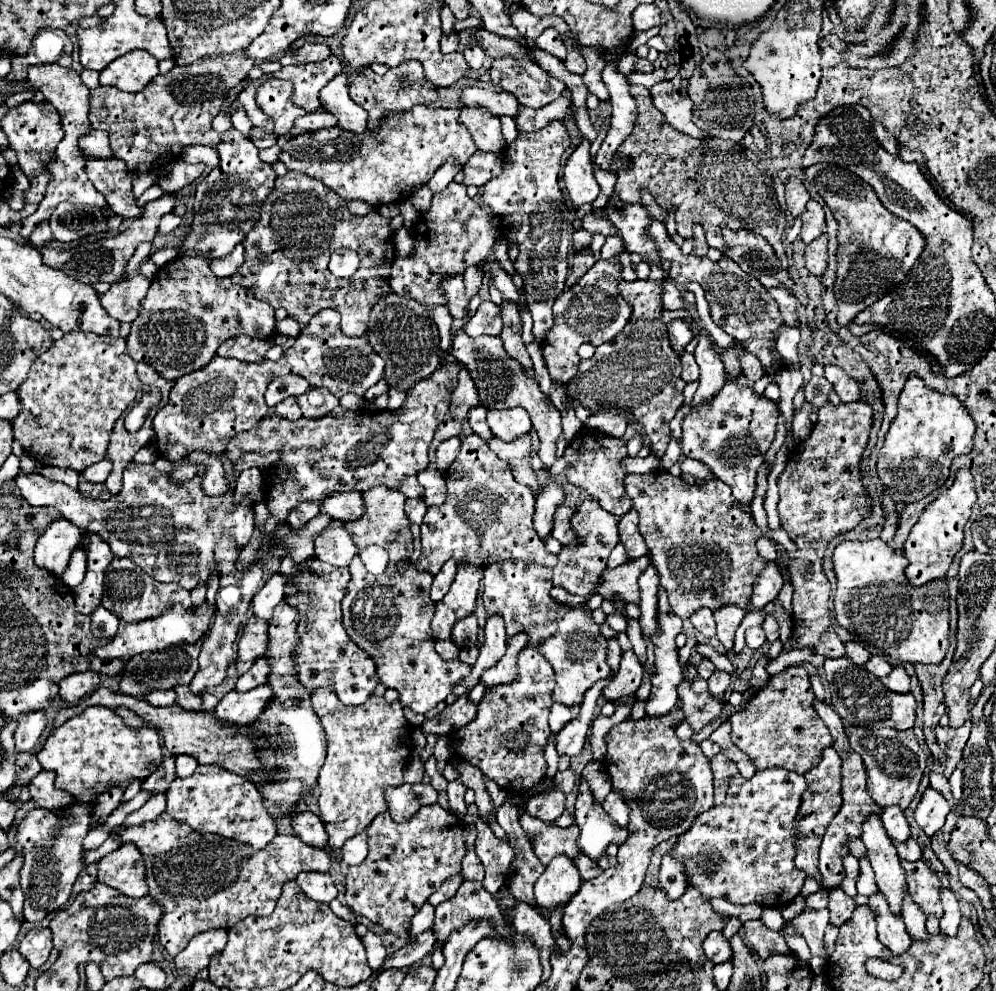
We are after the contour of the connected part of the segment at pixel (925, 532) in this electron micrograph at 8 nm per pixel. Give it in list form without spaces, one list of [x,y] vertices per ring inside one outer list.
[[[958,470],[954,484],[924,508],[920,520],[912,526],[904,542],[904,556],[910,562],[906,568],[906,578],[912,586],[922,586],[934,578],[946,576],[952,558],[962,548],[962,530],[970,518],[970,508],[974,506],[974,502],[976,490],[972,474],[968,470]]]

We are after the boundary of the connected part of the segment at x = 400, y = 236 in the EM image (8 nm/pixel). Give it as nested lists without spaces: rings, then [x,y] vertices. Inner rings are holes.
[[[400,228],[394,234],[394,248],[396,248],[396,256],[410,256],[410,252],[414,252],[414,240],[410,230]]]

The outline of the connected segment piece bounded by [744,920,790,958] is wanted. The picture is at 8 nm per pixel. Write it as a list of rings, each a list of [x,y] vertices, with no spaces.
[[[760,920],[746,922],[744,934],[746,934],[746,940],[752,944],[752,948],[760,954],[760,958],[768,958],[772,952],[788,952],[790,950],[786,946],[784,938],[778,932],[766,928]]]

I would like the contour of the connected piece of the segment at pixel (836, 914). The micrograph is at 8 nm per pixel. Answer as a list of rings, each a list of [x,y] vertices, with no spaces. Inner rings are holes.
[[[837,887],[829,891],[828,910],[830,910],[830,922],[832,924],[842,926],[850,918],[854,908],[856,908],[854,900],[850,896],[846,896],[843,890]]]

